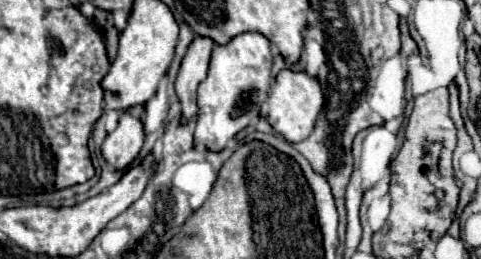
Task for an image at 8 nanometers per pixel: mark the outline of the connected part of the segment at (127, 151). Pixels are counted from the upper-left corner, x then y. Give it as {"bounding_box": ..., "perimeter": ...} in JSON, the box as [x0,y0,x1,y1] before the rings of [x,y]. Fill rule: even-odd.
{"bounding_box":[101,111,145,171],"perimeter":[[[125,111],[117,129],[103,141],[101,155],[115,171],[125,171],[137,159],[143,147],[143,139],[145,133],[141,121]]]}

